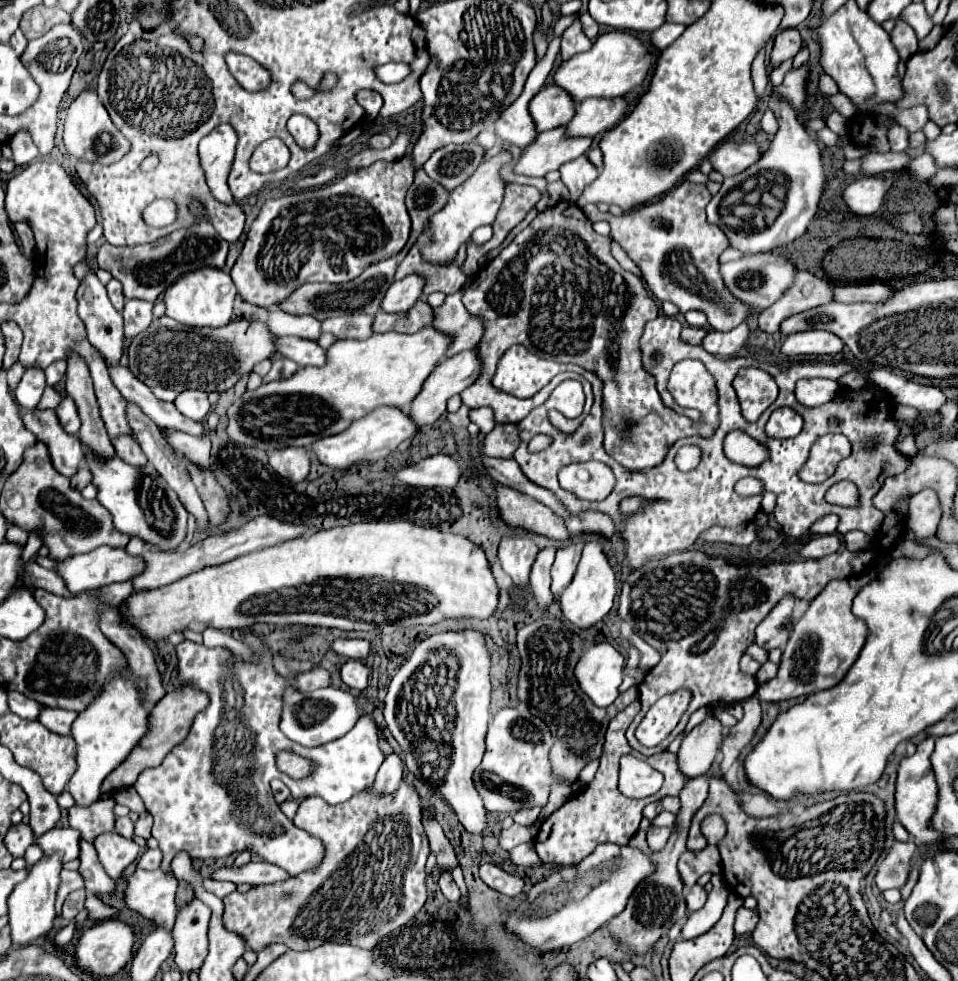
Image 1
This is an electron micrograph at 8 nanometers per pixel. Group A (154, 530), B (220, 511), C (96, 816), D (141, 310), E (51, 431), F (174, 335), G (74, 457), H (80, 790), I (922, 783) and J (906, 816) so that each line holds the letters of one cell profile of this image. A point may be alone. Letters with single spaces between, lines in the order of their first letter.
A
B
C
D
E G
F
H
I J

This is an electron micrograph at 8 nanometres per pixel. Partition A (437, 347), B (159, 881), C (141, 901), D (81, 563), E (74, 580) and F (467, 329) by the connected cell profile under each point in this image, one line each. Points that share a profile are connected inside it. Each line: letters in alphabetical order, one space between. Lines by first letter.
A
B C
D E
F

